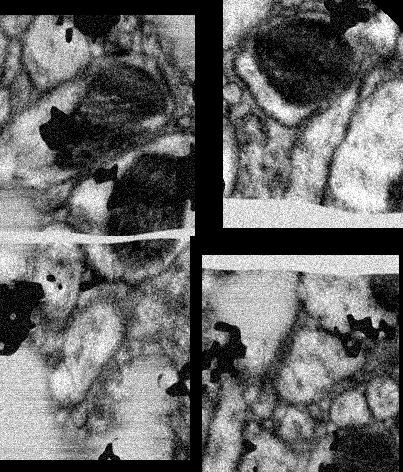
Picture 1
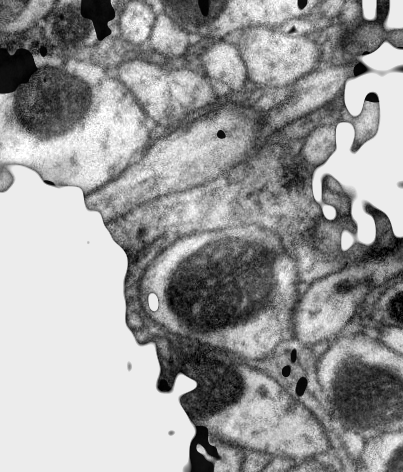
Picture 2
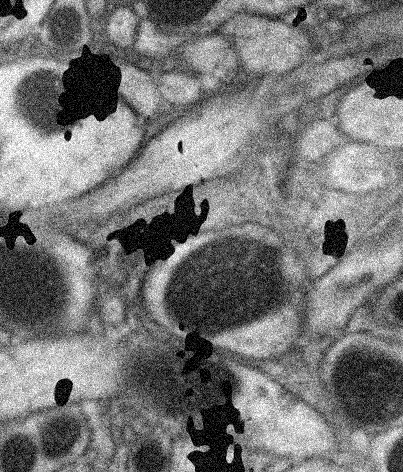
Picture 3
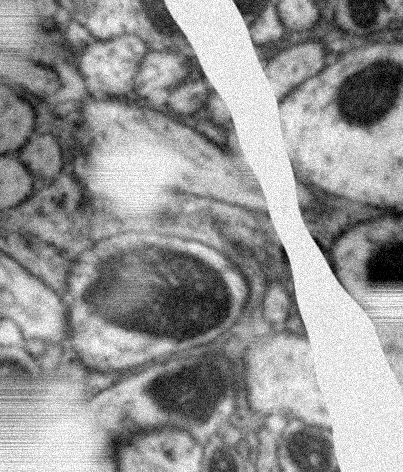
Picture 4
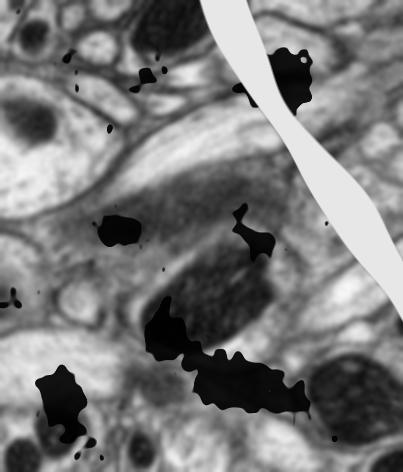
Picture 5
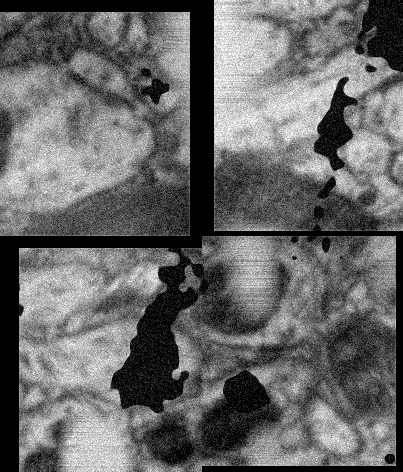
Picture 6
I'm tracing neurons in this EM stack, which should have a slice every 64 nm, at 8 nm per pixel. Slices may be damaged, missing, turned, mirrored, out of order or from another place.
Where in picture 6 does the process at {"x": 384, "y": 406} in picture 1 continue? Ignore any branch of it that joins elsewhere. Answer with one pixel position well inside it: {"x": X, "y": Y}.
{"x": 107, "y": 27}

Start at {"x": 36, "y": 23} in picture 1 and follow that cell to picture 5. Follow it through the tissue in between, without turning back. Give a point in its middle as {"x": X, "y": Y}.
{"x": 201, "y": 452}

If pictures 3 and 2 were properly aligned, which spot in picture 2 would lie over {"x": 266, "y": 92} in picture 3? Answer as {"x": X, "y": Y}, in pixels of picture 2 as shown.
{"x": 271, "y": 101}

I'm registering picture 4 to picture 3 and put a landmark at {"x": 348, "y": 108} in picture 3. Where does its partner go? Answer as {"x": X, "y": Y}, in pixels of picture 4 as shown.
{"x": 26, "y": 120}

